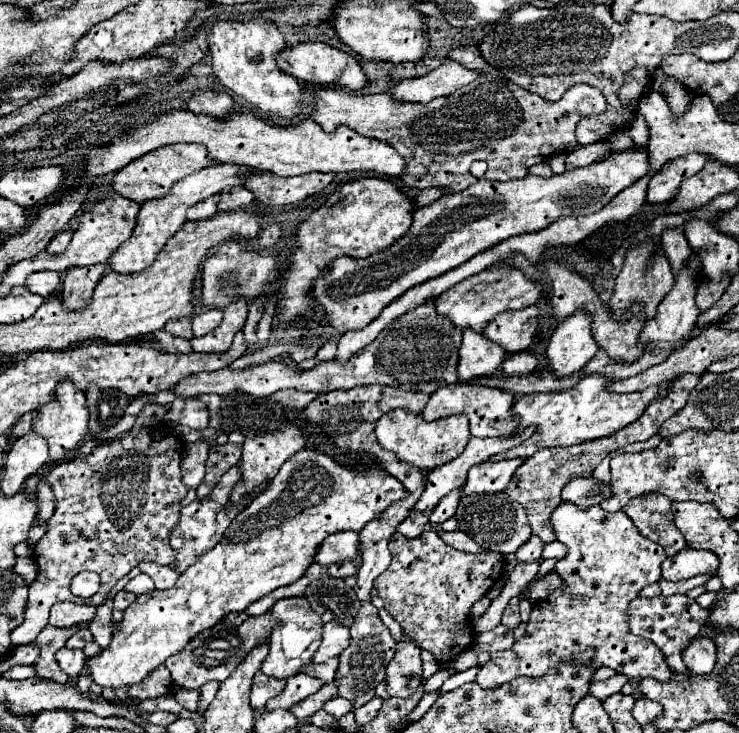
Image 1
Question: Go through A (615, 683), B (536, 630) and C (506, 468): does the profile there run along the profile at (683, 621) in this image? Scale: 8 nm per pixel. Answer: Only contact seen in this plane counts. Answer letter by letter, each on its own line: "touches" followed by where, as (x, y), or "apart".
A: apart
B: touches (645, 638)
C: apart

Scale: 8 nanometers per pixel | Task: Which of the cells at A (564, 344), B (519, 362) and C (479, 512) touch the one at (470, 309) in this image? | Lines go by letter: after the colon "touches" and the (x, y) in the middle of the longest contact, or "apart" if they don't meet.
A: apart
B: apart
C: apart

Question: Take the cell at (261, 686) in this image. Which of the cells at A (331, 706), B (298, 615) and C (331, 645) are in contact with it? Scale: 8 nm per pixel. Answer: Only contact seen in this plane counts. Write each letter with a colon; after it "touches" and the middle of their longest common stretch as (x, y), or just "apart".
A: apart
B: touches (272, 676)
C: apart

